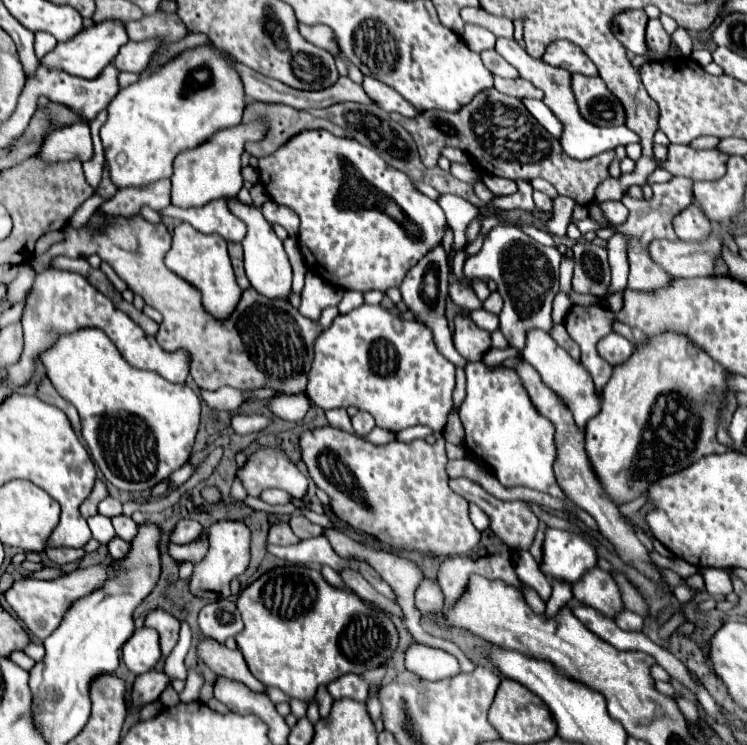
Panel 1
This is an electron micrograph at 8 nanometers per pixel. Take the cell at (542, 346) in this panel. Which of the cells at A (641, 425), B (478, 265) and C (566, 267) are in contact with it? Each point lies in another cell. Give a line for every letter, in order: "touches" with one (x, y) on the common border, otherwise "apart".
A: touches (597, 412)
B: touches (531, 328)
C: apart

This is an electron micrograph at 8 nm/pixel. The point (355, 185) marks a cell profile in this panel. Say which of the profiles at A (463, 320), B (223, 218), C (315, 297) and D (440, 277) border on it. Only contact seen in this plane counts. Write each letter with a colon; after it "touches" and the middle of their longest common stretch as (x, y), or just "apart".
A: apart
B: apart
C: touches (327, 280)
D: touches (417, 262)

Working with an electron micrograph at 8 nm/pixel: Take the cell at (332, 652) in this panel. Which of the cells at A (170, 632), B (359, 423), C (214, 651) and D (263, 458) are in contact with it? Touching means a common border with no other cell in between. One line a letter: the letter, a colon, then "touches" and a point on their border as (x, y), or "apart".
A: apart
B: apart
C: touches (249, 668)
D: apart

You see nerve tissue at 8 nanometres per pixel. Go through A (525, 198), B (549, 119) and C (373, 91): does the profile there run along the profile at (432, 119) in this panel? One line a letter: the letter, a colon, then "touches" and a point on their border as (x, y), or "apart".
A: touches (523, 180)
B: touches (537, 120)
C: touches (403, 114)

